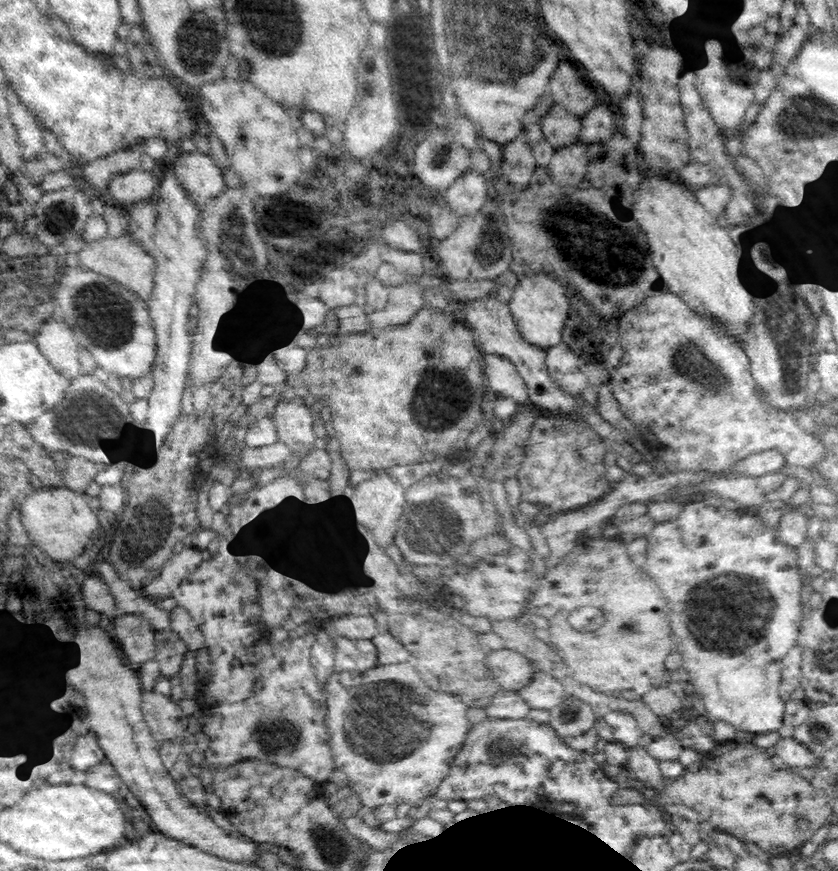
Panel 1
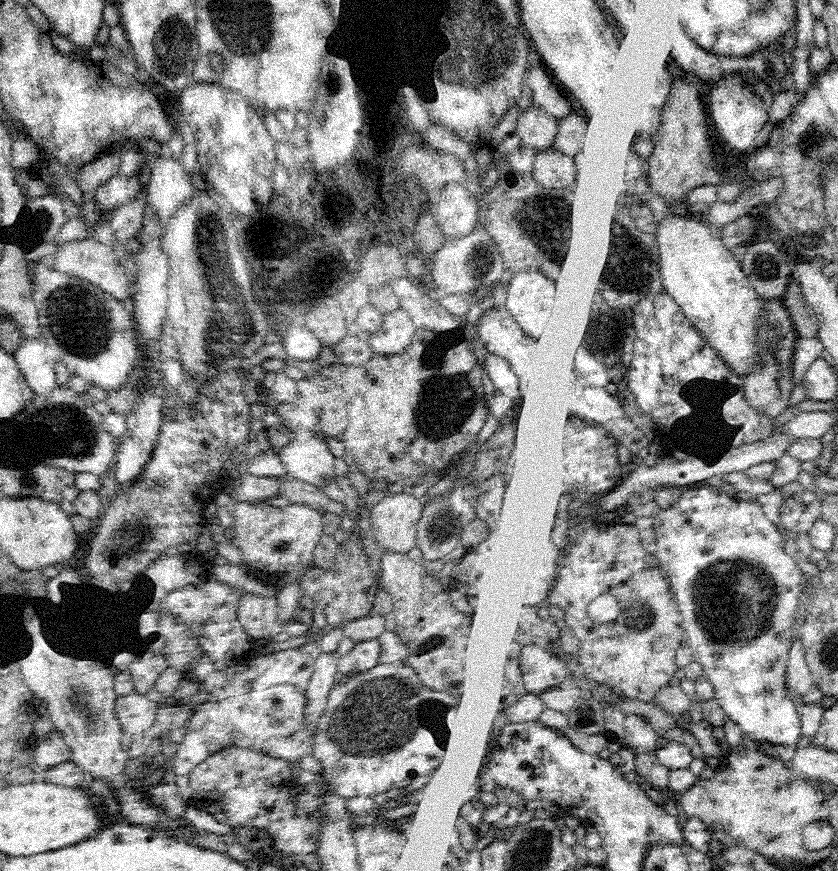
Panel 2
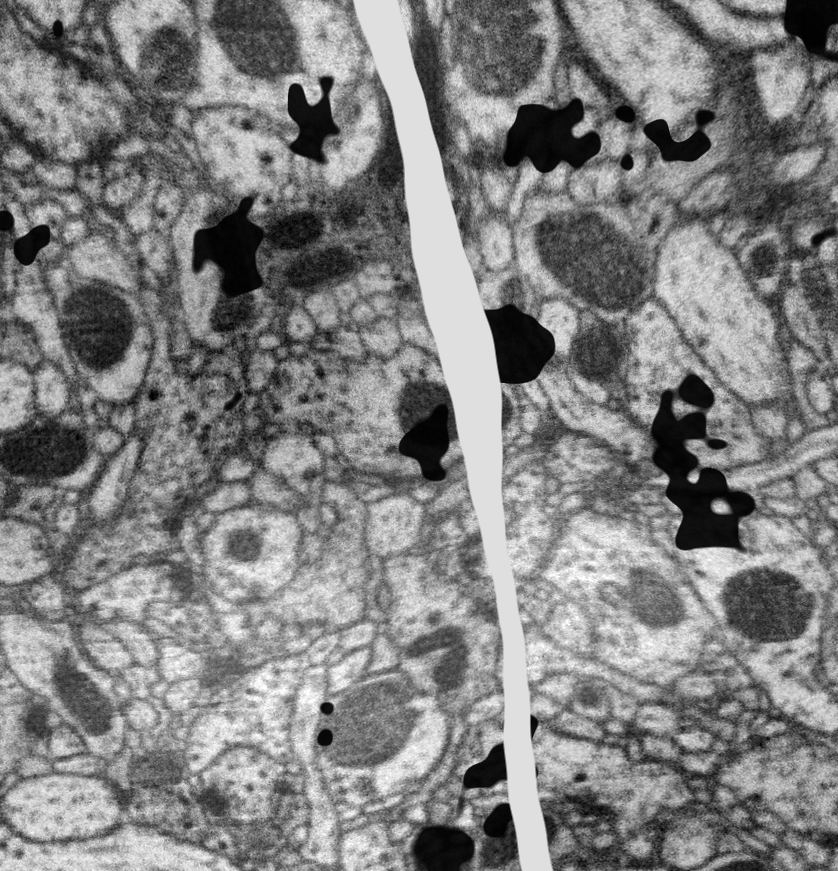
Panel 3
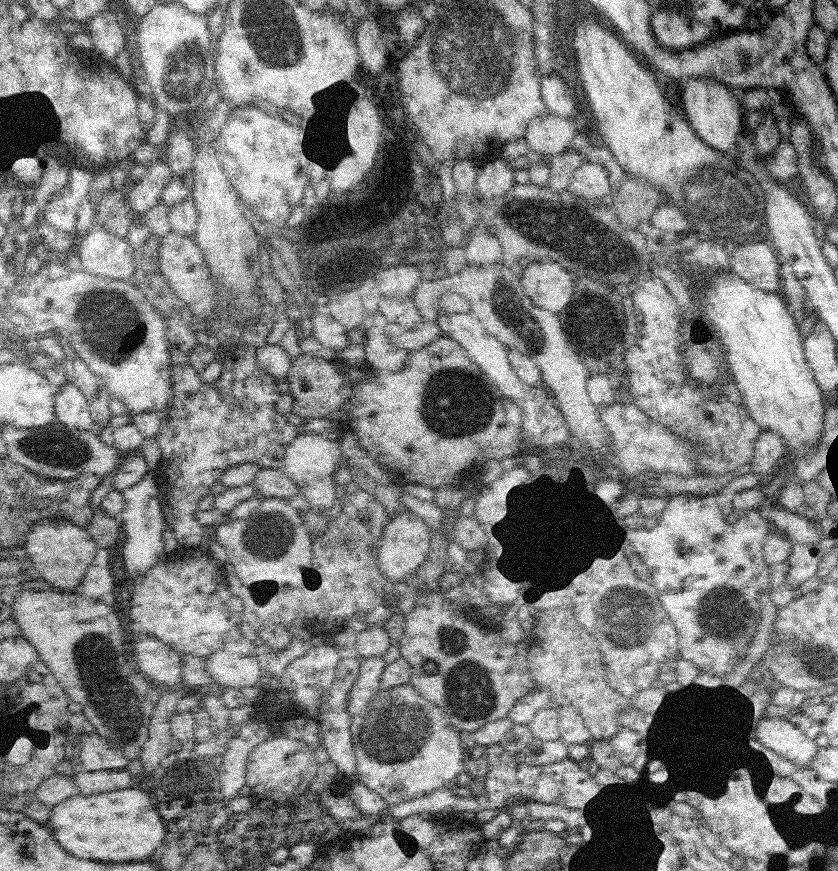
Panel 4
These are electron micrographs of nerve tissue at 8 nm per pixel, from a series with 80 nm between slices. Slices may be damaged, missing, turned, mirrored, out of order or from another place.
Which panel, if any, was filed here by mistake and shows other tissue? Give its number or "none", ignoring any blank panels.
none

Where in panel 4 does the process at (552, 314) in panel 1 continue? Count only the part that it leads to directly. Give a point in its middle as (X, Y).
(549, 285)

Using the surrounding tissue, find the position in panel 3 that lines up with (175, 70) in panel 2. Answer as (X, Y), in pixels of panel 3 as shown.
(173, 77)

